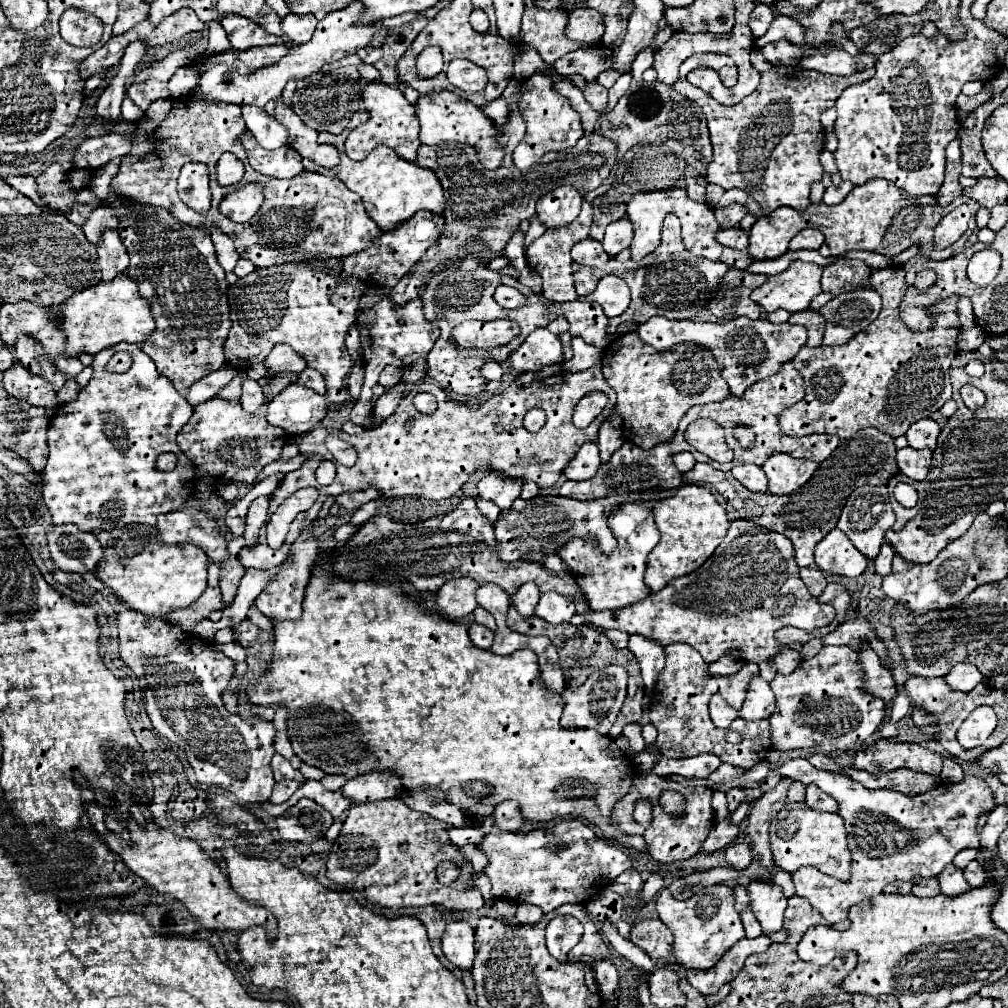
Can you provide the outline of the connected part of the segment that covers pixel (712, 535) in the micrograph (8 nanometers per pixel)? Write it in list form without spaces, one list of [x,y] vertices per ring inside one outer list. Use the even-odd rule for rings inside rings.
[[[699,485],[677,487],[675,495],[667,499],[659,499],[655,503],[653,513],[655,513],[655,525],[661,533],[661,541],[649,553],[645,581],[651,587],[651,591],[659,591],[671,579],[695,571],[709,559],[715,547],[723,541],[729,527],[729,519],[725,515],[725,509],[711,495],[711,491]]]

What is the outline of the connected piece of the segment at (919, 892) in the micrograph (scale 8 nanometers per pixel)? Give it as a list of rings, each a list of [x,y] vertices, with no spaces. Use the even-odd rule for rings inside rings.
[[[927,879],[927,881],[915,883],[911,893],[915,897],[935,897],[935,895],[939,895],[939,883],[937,883],[937,879]]]

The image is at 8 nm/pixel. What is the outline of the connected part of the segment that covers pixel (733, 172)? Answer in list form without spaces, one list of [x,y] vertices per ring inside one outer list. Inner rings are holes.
[[[775,67],[765,71],[759,87],[733,107],[717,103],[711,95],[691,85],[685,77],[679,77],[673,89],[693,99],[707,117],[713,143],[713,161],[707,167],[705,179],[721,185],[723,189],[747,191],[751,199],[761,205],[763,215],[769,215],[779,205],[787,205],[797,211],[805,211],[811,205],[811,185],[819,183],[823,177],[819,155],[823,151],[825,135],[819,115],[835,105],[835,99],[847,85],[867,81],[873,75],[873,69],[841,77],[807,71],[803,67]]]

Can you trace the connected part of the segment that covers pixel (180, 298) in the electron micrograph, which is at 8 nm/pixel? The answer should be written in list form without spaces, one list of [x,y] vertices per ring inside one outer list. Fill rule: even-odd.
[[[81,189],[75,195],[75,207],[67,213],[67,219],[75,225],[83,225],[85,219],[89,217],[91,209],[95,209],[101,203],[109,203],[115,209],[115,215],[119,217],[119,235],[123,245],[127,247],[131,255],[131,265],[129,265],[129,277],[137,281],[139,293],[143,295],[145,301],[149,301],[153,319],[157,323],[155,331],[149,335],[147,341],[141,343],[141,349],[155,361],[157,371],[171,379],[175,383],[175,389],[179,389],[181,395],[187,393],[187,389],[201,379],[203,375],[209,375],[217,369],[223,367],[225,355],[223,355],[223,343],[227,339],[227,333],[231,329],[231,319],[229,319],[229,301],[227,301],[227,291],[229,283],[225,279],[225,271],[217,261],[215,247],[211,243],[209,231],[193,229],[183,223],[177,223],[177,219],[161,209],[161,207],[147,207],[147,205],[133,205],[119,201],[117,195],[109,195],[105,201],[97,199],[89,189]]]

